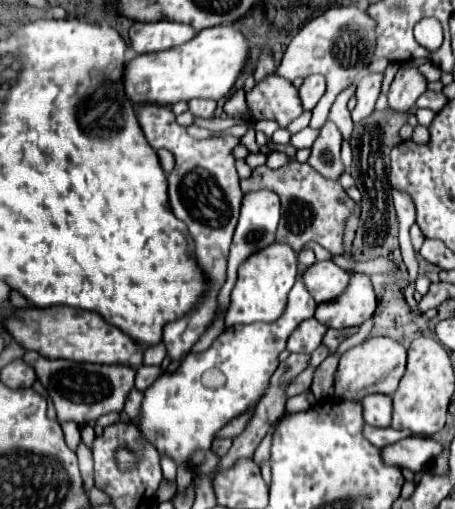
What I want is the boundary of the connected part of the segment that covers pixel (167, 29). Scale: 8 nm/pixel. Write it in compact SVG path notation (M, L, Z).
M135 21L129 29L131 47L135 53L155 53L179 47L195 37L195 29L187 23L177 21Z

